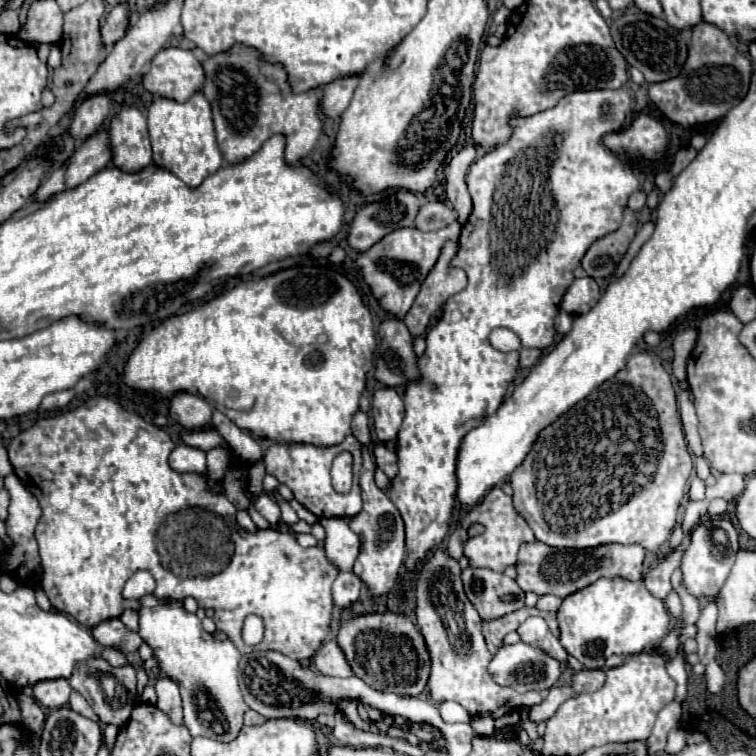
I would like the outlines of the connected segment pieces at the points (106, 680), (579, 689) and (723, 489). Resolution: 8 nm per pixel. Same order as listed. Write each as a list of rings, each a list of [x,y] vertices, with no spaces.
[[[94,655],[94,657],[78,663],[68,681],[70,681],[72,689],[76,689],[84,695],[84,699],[90,703],[90,707],[98,715],[100,723],[106,723],[106,725],[108,723],[118,725],[118,727],[126,725],[132,709],[138,703],[138,699],[136,699],[136,671],[132,665],[110,667],[110,663],[106,659],[102,659],[100,655]]]
[[[584,669],[574,675],[572,687],[576,693],[590,693],[590,691],[600,689],[604,685],[604,681],[606,681],[604,669]]]
[[[720,475],[718,483],[714,487],[708,487],[708,501],[714,497],[722,497],[726,501],[734,501],[744,489],[744,477],[742,475]]]

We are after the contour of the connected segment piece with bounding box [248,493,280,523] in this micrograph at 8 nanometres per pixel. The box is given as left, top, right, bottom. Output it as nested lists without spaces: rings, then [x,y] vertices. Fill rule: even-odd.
[[[248,495],[248,499],[254,503],[254,507],[256,507],[256,511],[260,513],[260,515],[264,515],[270,523],[280,523],[280,507],[278,507],[278,503],[276,501],[272,501],[268,495]]]

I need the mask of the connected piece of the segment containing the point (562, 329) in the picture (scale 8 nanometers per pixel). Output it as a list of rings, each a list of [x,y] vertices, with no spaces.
[[[560,311],[556,317],[556,331],[560,335],[566,335],[572,329],[572,315],[568,315],[566,311]]]

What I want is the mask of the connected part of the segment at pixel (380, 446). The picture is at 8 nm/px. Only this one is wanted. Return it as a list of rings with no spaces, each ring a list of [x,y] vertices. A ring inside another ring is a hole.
[[[374,443],[374,449],[372,449],[372,455],[376,459],[376,465],[378,469],[382,469],[388,479],[392,479],[396,473],[398,473],[398,465],[396,465],[396,453],[386,449],[384,443]]]

